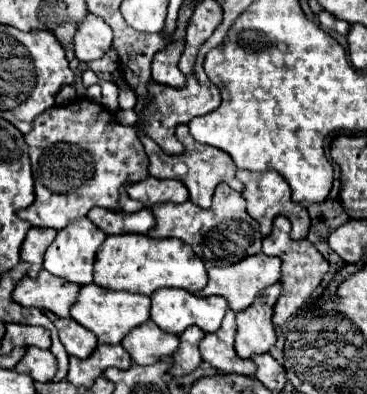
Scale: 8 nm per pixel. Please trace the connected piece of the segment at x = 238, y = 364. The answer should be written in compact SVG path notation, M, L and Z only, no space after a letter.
M230 310L216 334L206 334L200 342L200 354L204 362L214 366L224 374L242 374L254 376L256 364L252 360L242 360L234 350L234 336L236 336L236 320L234 312Z

